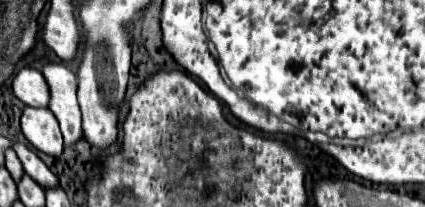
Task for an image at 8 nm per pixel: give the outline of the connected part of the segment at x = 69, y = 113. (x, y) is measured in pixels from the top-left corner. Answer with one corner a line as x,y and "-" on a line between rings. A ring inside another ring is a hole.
47,62
41,68
41,74
45,76
51,92
49,110
55,114
55,118
61,124
61,132
65,138
65,144
71,146
77,142
83,134
81,130
81,110
77,104
77,76
61,62

